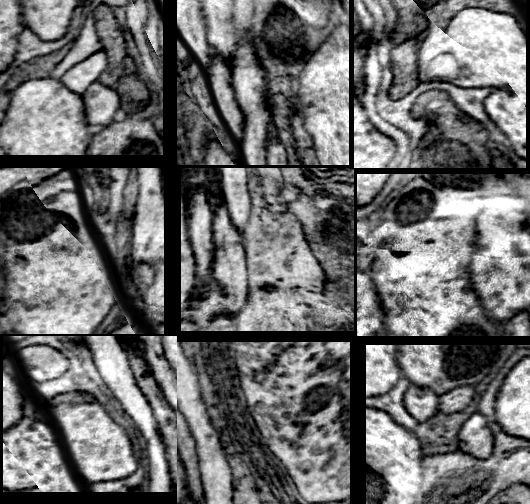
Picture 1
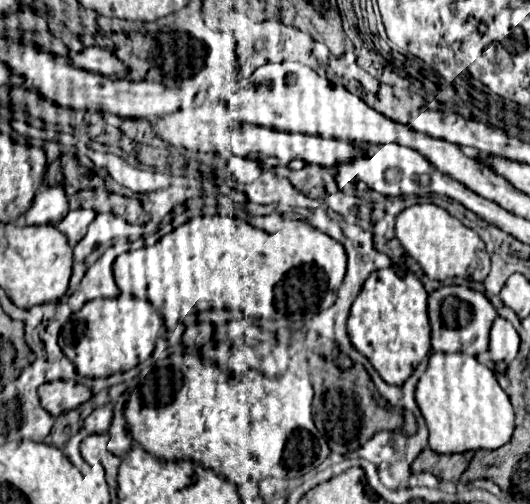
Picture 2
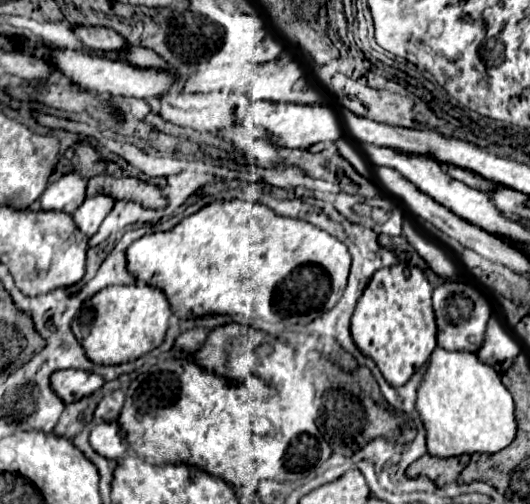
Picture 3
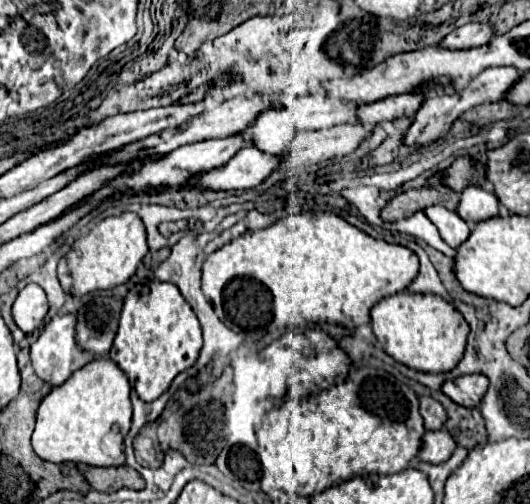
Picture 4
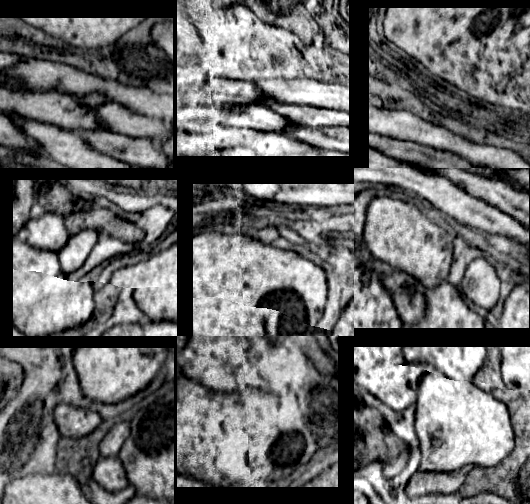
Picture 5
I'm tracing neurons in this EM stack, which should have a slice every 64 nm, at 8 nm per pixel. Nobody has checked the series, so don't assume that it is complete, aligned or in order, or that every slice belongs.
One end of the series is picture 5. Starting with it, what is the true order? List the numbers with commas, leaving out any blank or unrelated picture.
5, 1, 4, 3, 2

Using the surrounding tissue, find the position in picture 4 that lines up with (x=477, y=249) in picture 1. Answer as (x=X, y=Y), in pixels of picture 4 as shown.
(x=286, y=398)

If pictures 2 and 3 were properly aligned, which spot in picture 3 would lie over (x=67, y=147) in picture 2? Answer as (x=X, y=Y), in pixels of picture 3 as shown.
(x=85, y=132)

